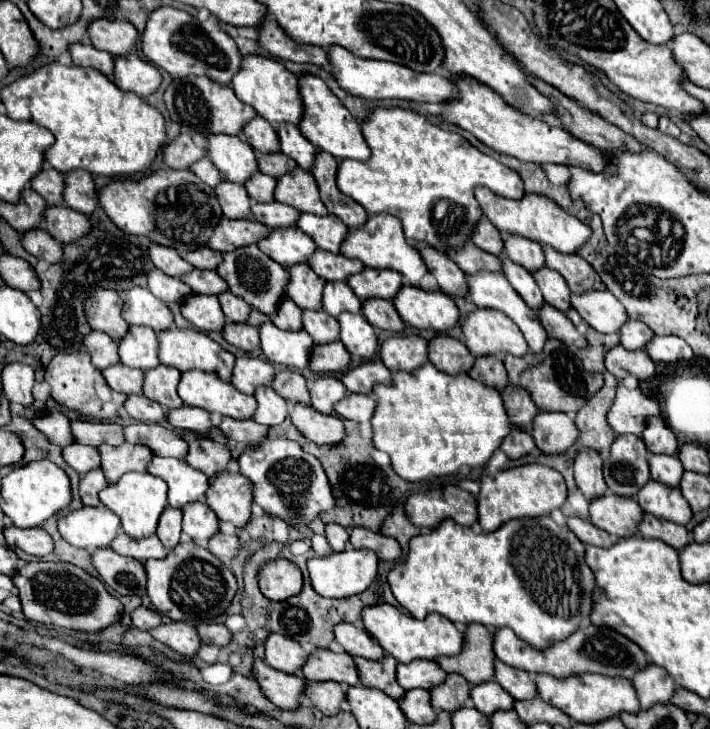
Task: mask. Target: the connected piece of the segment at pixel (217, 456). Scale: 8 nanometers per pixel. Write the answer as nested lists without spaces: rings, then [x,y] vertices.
[[[197,437],[189,443],[185,461],[191,467],[203,471],[207,477],[211,477],[227,469],[227,463],[231,461],[231,453],[223,443],[217,443],[209,437]]]

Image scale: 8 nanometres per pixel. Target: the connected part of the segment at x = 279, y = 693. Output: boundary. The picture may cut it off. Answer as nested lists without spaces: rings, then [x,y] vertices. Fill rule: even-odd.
[[[255,659],[253,663],[253,677],[261,687],[261,693],[277,707],[281,709],[299,707],[299,697],[303,697],[303,689],[305,689],[303,679],[275,671],[269,665],[265,665],[265,661],[261,659]]]

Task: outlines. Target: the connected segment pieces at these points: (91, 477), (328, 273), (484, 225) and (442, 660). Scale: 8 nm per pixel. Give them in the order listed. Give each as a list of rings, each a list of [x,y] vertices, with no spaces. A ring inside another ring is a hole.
[[[91,469],[91,473],[83,473],[79,479],[79,495],[85,505],[99,505],[97,493],[107,487],[107,479],[103,477],[101,469]]]
[[[317,249],[307,265],[319,275],[323,277],[325,281],[347,281],[349,275],[353,273],[359,273],[363,271],[363,263],[361,261],[355,261],[355,259],[347,259],[343,257],[341,253],[327,253],[327,251],[321,251]]]
[[[483,217],[483,221],[479,221],[479,225],[475,225],[475,237],[471,237],[471,241],[493,255],[503,253],[503,237],[501,233],[495,229],[495,225],[491,225],[491,221],[487,221]]]
[[[467,625],[463,633],[463,649],[455,657],[439,657],[435,661],[447,673],[463,675],[471,685],[493,679],[495,653],[491,647],[491,631],[483,625]]]

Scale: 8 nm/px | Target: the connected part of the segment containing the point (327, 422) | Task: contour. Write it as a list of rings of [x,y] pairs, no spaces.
[[[295,403],[295,409],[289,413],[293,425],[313,443],[317,445],[337,445],[343,435],[345,427],[339,417],[317,413],[313,407]]]

